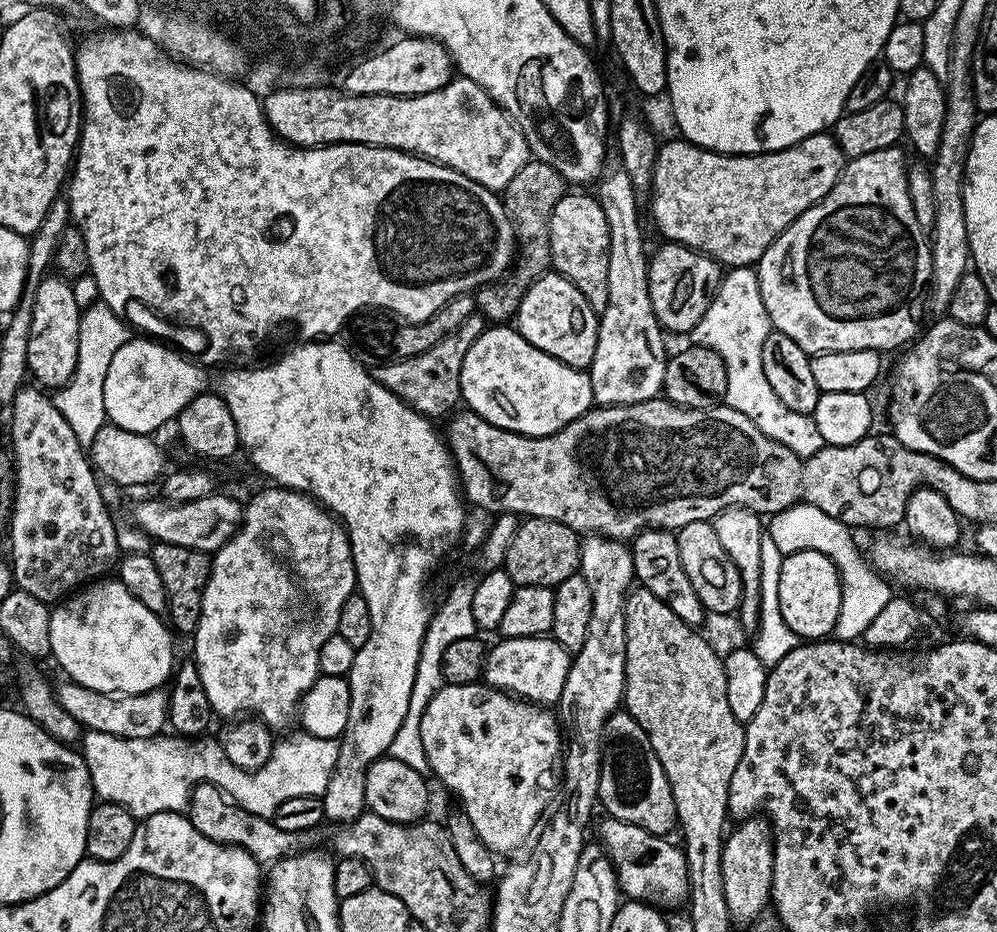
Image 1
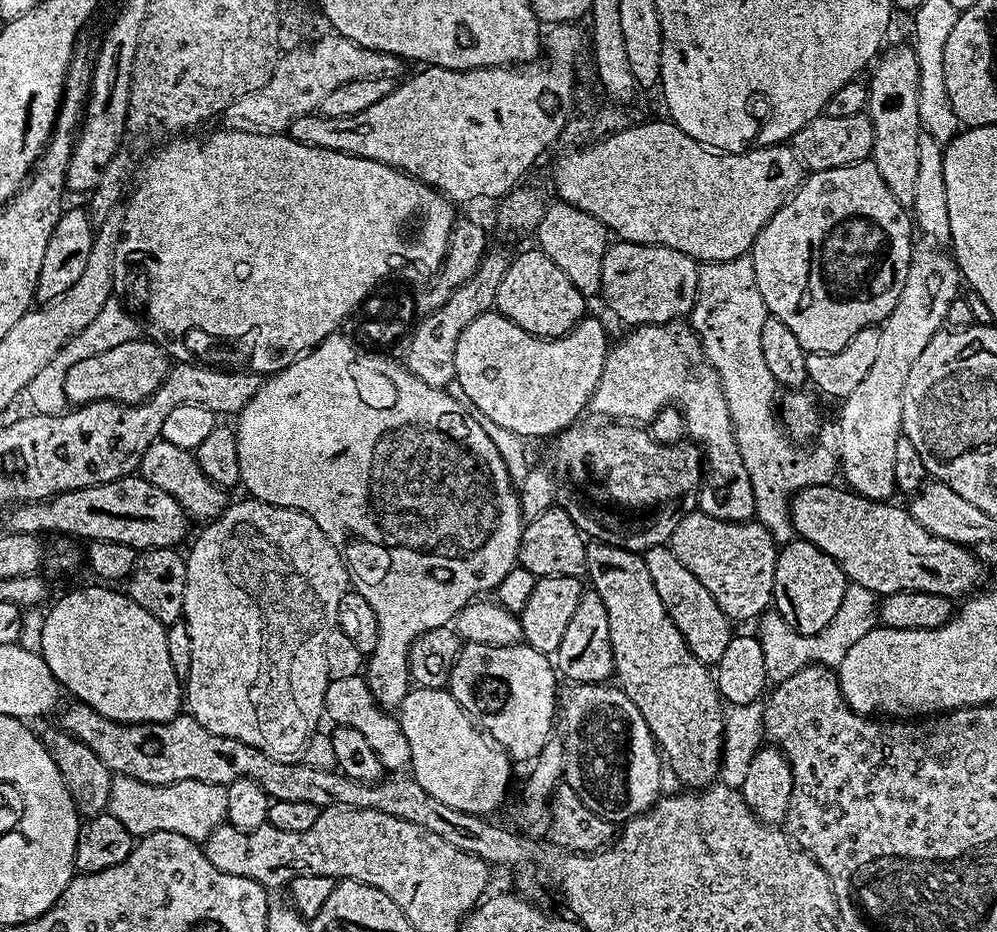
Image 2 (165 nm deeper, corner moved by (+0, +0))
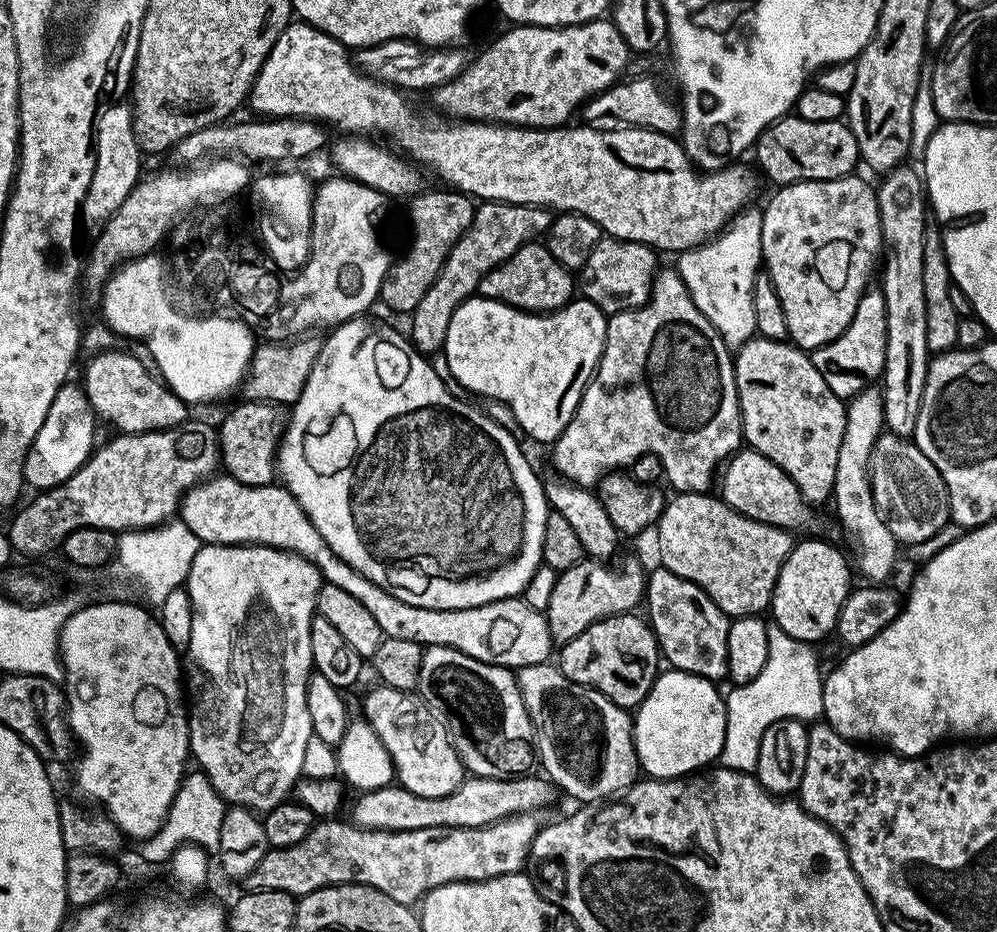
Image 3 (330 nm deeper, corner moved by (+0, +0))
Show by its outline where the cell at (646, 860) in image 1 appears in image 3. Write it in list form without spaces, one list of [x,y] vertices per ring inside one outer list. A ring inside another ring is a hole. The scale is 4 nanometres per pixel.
[[[525,774],[515,778],[486,778],[485,776],[469,775],[458,790],[446,794],[442,798],[422,798],[422,794],[414,794],[410,790],[399,786],[375,788],[372,792],[360,792],[357,800],[352,804],[351,823],[366,830],[430,830],[431,828],[477,828],[505,820],[508,816],[517,816],[523,812],[539,813],[552,800],[554,788],[547,779],[536,774]]]

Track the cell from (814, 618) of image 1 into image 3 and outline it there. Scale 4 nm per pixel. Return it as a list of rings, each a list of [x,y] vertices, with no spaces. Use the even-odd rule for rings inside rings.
[[[804,540],[793,547],[791,554],[786,558],[782,570],[778,574],[778,582],[774,586],[774,594],[770,605],[771,619],[786,634],[790,634],[799,640],[817,642],[823,636],[831,637],[833,635],[836,619],[846,602],[850,591],[848,584],[848,568],[850,572],[850,560],[843,556],[832,544],[827,544],[824,540]]]

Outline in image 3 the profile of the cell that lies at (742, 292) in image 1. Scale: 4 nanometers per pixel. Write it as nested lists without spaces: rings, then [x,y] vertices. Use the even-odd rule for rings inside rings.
[[[748,206],[732,217],[719,234],[697,248],[688,248],[675,257],[674,267],[686,286],[689,298],[718,330],[729,349],[743,346],[757,335],[752,291],[756,273],[762,268],[762,218],[759,207]]]

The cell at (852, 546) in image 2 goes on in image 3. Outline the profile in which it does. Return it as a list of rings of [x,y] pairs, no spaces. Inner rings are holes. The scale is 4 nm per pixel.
[[[747,446],[733,452],[723,465],[718,488],[719,484],[719,499],[746,518],[785,530],[812,528],[816,524],[815,518],[812,517],[813,505],[802,498],[790,474],[786,474],[777,464],[770,462],[770,458],[766,458],[763,452],[756,452]]]

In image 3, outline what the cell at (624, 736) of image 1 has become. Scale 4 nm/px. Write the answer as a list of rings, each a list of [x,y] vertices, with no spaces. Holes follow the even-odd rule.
[[[552,662],[518,668],[515,674],[532,723],[539,767],[544,767],[543,775],[559,791],[569,792],[580,800],[576,802],[608,802],[636,783],[638,765],[629,709],[610,702],[598,690],[570,682]]]

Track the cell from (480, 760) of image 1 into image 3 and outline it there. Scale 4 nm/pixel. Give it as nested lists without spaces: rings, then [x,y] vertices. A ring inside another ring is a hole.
[[[376,686],[373,692],[368,692],[364,696],[362,716],[378,734],[382,746],[386,746],[392,759],[394,776],[399,787],[410,790],[414,794],[422,794],[422,798],[442,798],[446,794],[458,790],[460,783],[466,779],[464,761],[461,760],[456,748],[448,743],[448,729],[443,719],[429,705],[425,704],[419,695]]]

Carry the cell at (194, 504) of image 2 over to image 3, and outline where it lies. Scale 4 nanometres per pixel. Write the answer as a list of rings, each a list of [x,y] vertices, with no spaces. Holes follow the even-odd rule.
[[[217,474],[201,484],[195,484],[184,495],[178,516],[204,544],[261,544],[306,557],[327,583],[339,586],[346,590],[346,594],[358,598],[358,602],[362,602],[366,611],[376,619],[378,626],[382,626],[387,638],[403,638],[406,642],[418,642],[430,648],[446,646],[478,662],[513,670],[543,664],[554,652],[547,615],[534,610],[523,598],[470,606],[466,610],[430,610],[426,606],[410,606],[410,602],[394,598],[394,594],[382,590],[382,586],[370,582],[370,578],[334,554],[302,506],[279,483],[246,486],[232,476]]]

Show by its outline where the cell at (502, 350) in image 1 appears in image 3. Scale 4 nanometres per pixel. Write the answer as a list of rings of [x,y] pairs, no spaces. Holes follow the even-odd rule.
[[[477,294],[454,310],[442,355],[448,363],[449,374],[461,384],[465,393],[473,392],[476,396],[486,396],[489,401],[504,403],[513,411],[527,439],[548,446],[566,430],[580,404],[584,387],[596,371],[608,337],[608,321],[609,317],[602,309],[583,298],[573,298],[554,312],[537,314]]]

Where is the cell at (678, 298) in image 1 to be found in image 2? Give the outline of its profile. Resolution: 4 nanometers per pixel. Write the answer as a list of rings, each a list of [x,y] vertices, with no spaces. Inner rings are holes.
[[[616,242],[602,258],[600,296],[608,308],[628,326],[683,321],[696,304],[700,268],[691,256],[661,244]]]

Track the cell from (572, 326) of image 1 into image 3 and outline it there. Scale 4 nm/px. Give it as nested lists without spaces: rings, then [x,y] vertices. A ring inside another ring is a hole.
[[[533,242],[524,244],[500,267],[490,270],[490,274],[482,278],[478,292],[488,300],[500,300],[515,308],[523,308],[526,312],[554,312],[573,299],[574,276],[552,257],[547,246]]]

